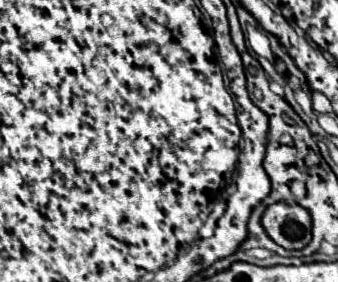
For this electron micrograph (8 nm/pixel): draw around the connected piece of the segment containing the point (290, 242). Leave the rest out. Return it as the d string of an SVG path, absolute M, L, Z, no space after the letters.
M277 202L273 206L269 206L261 218L261 224L265 226L265 232L283 248L287 250L301 250L311 242L311 214L295 204L295 206L287 206L283 202Z

